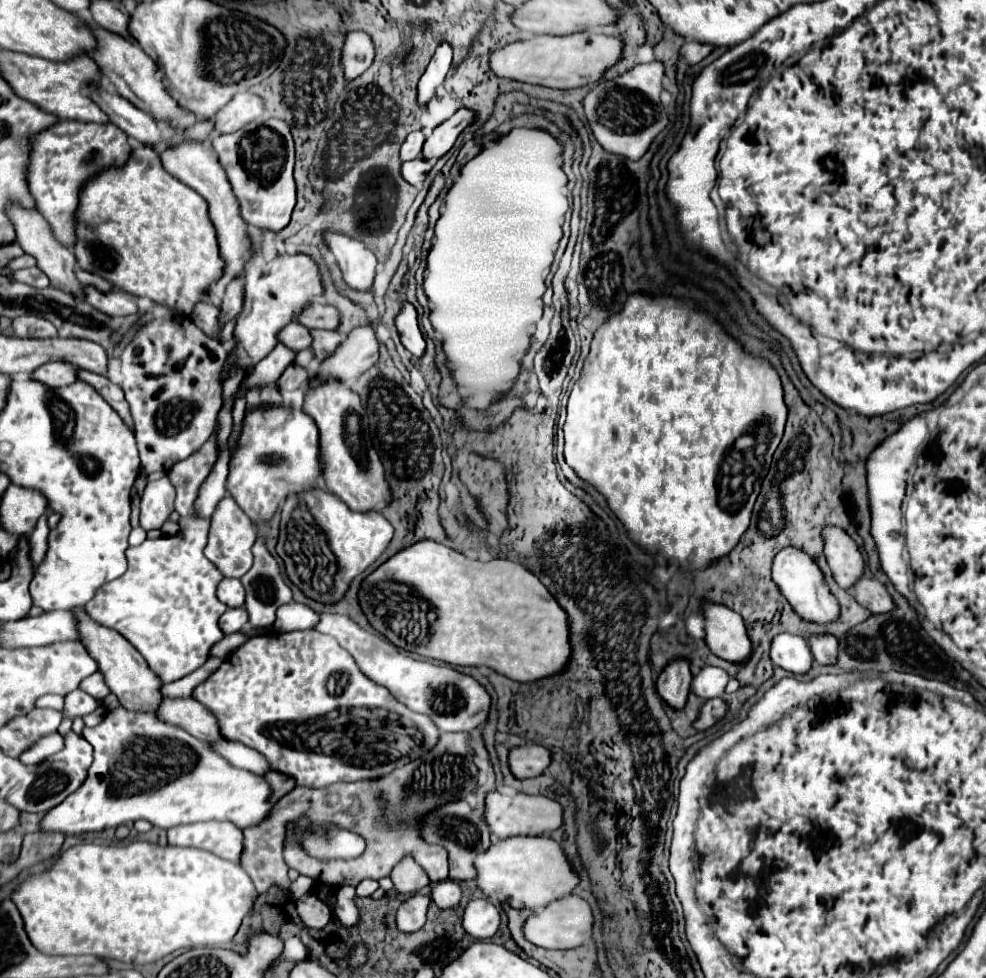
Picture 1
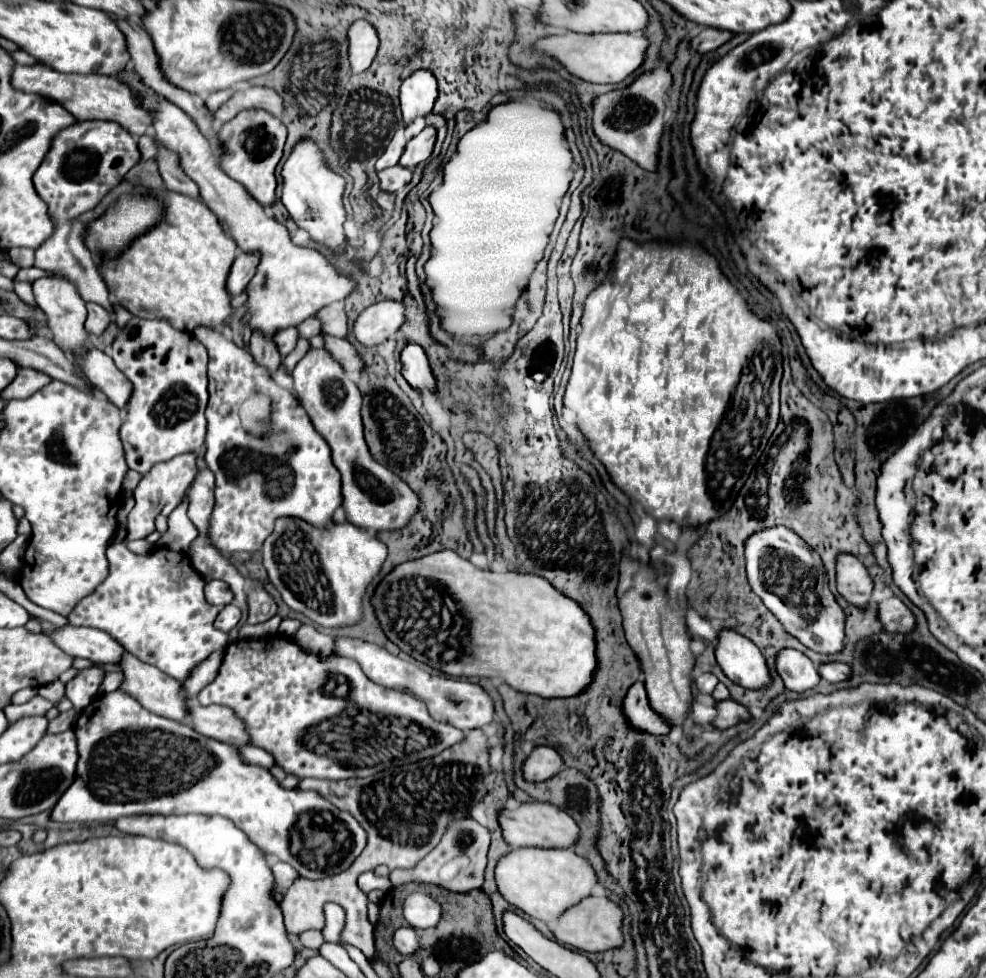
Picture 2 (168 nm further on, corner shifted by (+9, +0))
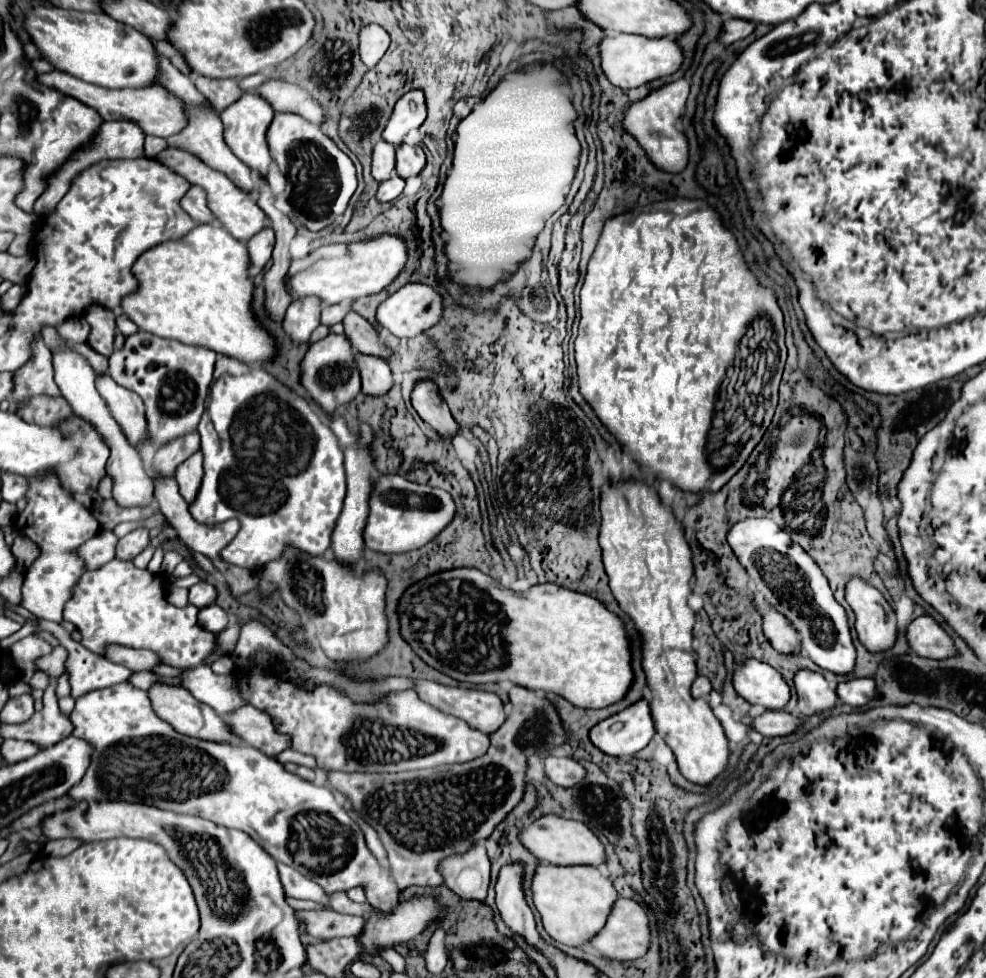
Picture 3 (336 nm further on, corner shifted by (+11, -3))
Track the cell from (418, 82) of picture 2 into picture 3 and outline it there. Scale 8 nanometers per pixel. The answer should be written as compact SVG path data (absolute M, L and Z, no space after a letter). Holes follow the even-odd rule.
M410 90L396 102L390 120L382 130L382 140L390 144L402 144L404 136L412 128L422 126L424 118L426 118L424 94L422 90Z

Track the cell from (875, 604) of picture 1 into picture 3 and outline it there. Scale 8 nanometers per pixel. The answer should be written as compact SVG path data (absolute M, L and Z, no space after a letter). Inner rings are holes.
M920 616L908 626L908 642L916 654L932 660L948 660L958 654L950 634L930 616Z

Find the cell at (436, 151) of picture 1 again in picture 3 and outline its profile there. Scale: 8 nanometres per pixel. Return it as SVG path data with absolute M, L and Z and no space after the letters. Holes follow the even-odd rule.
M400 144L398 146L398 154L396 154L396 174L400 178L410 178L420 174L420 170L426 164L426 156L424 150L420 146L408 146L408 144Z

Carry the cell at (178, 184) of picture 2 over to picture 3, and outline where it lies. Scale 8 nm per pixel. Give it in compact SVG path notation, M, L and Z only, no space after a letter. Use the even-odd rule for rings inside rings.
M192 186L188 194L182 198L182 208L198 222L198 224L212 224L216 216L206 206L206 192L200 186Z

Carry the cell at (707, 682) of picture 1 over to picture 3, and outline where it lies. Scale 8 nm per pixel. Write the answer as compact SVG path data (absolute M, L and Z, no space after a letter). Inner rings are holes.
M698 676L698 678L694 680L694 684L692 684L692 696L694 696L694 698L708 698L708 694L710 694L708 682L710 682L708 678Z

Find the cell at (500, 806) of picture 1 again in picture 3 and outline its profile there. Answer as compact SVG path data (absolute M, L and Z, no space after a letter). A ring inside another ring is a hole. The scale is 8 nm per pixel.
M542 816L540 820L528 824L524 828L524 834L520 834L520 840L532 854L536 854L542 862L546 864L556 864L556 866L578 866L578 864L588 864L588 866L604 866L606 864L606 852L604 844L600 838L584 824L578 820L566 820L562 816Z

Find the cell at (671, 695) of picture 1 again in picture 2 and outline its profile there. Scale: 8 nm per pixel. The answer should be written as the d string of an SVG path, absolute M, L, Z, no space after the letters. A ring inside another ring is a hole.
M642 681L630 687L624 707L626 715L630 715L630 723L634 723L634 727L642 727L642 731L650 731L652 735L666 735L672 729L672 725L650 707Z

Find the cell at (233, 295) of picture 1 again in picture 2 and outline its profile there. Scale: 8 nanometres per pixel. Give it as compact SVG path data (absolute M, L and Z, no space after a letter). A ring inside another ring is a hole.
M240 251L232 263L232 269L230 269L230 275L226 281L228 295L230 297L240 295L246 289L252 275L254 275L254 255L242 255L242 251Z

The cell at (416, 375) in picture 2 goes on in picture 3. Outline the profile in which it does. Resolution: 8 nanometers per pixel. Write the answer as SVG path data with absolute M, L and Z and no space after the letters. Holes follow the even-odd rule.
M418 382L412 392L412 406L418 416L428 422L442 438L452 438L458 432L446 402L440 398L438 388L432 382Z

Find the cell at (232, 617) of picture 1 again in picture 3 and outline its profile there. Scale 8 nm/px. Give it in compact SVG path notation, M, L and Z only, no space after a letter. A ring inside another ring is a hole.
M210 604L210 606L206 606L206 608L202 608L202 610L198 612L198 622L200 622L200 626L206 628L208 632L218 634L218 632L222 632L222 630L228 626L230 618L228 618L228 614L226 614L220 606Z

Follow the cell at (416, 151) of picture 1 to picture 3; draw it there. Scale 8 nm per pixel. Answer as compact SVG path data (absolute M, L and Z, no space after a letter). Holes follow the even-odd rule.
M380 140L372 150L372 178L376 182L384 182L392 178L394 162L396 162L396 148Z

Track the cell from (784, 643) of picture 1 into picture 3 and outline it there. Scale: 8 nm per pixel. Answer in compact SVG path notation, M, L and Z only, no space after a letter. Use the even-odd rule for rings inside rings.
M800 670L794 682L798 692L798 708L804 716L822 714L826 710L832 710L840 702L836 690L818 672Z

